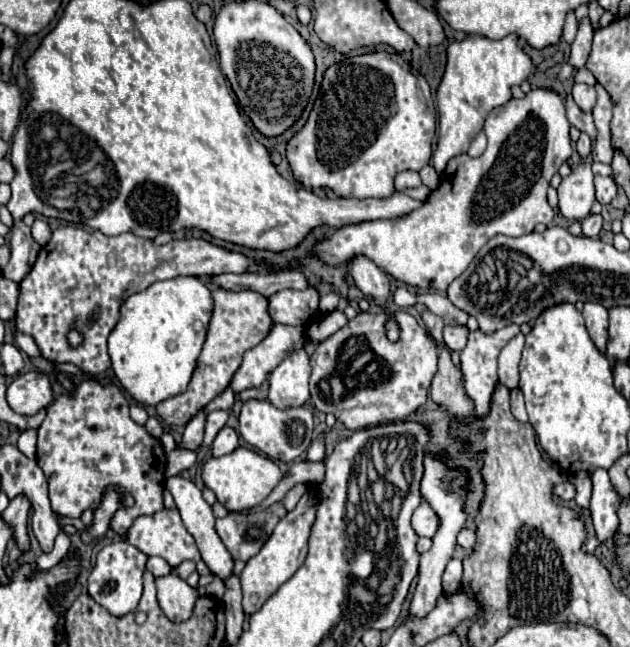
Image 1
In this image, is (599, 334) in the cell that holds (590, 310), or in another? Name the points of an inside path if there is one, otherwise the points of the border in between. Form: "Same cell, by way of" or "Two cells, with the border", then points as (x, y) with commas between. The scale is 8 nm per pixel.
Same cell, by way of (598, 325)

